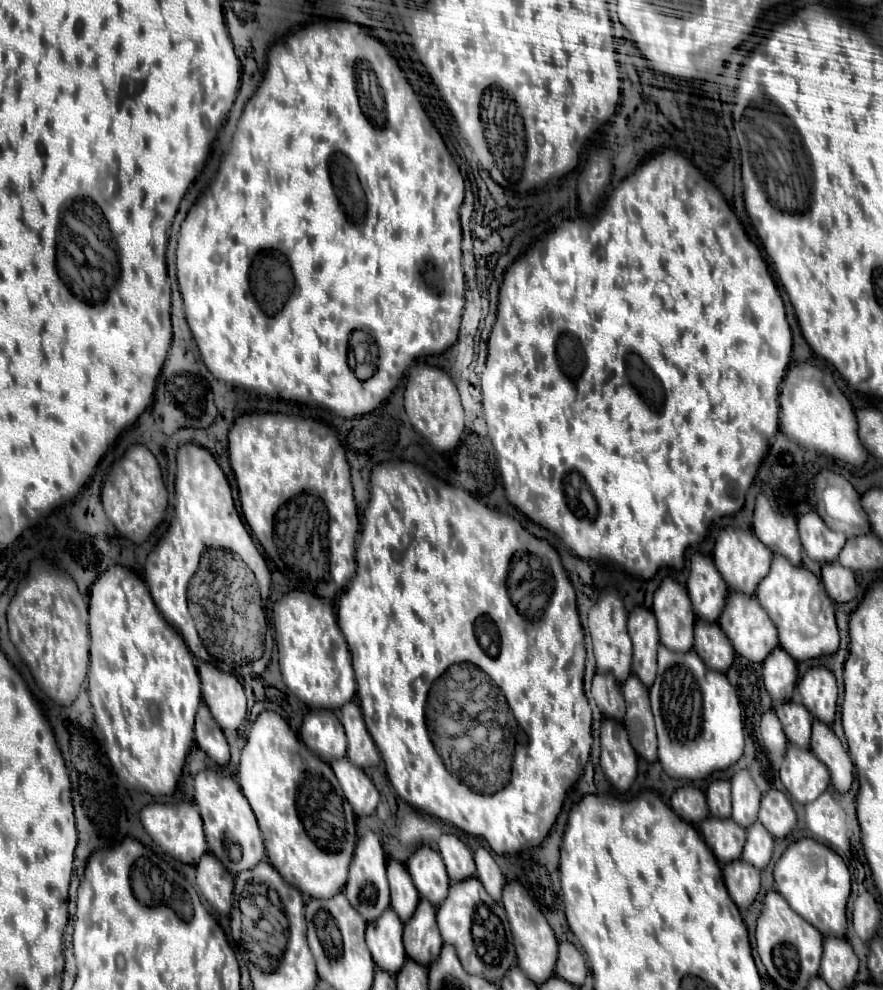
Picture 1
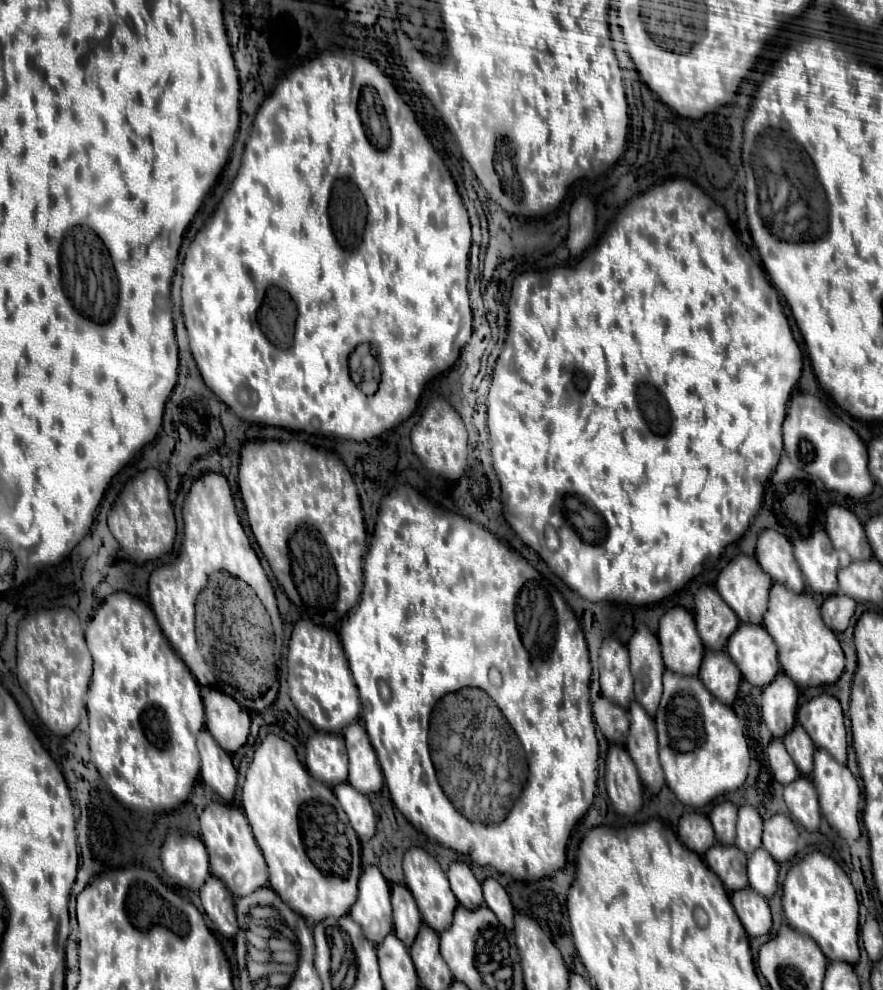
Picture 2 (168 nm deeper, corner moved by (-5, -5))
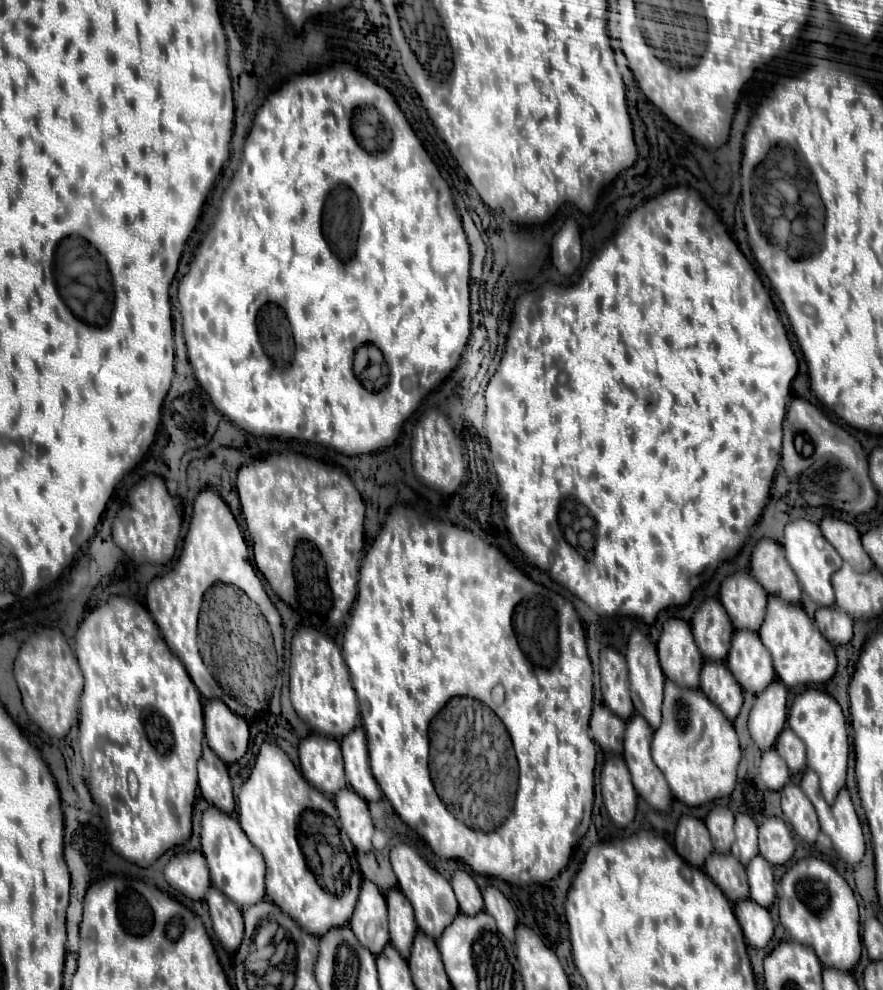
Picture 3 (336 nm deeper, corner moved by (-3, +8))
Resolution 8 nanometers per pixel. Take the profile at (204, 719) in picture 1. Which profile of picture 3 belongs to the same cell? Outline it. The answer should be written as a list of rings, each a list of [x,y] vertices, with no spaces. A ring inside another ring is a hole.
[[[204,744],[202,758],[198,762],[198,786],[202,796],[210,804],[214,804],[216,808],[228,814],[234,812],[234,798],[232,798],[228,768],[208,744]]]

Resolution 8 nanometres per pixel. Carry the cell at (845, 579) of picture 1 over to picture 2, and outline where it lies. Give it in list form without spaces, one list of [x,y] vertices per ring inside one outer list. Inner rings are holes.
[[[834,595],[828,597],[822,605],[822,619],[826,623],[826,627],[830,627],[832,631],[840,633],[848,627],[850,617],[856,611],[856,603],[854,599],[846,597],[846,595]]]

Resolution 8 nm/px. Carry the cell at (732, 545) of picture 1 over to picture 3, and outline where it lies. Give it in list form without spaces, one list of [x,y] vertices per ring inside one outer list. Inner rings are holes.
[[[734,572],[722,580],[720,602],[736,630],[760,630],[766,614],[766,598],[768,594],[762,584],[750,572]]]

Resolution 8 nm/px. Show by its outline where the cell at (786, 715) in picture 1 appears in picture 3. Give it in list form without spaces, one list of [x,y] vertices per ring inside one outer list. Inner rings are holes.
[[[784,728],[784,732],[778,736],[774,748],[786,760],[790,772],[804,772],[804,768],[806,768],[806,748],[804,748],[804,742],[792,732],[792,728]]]

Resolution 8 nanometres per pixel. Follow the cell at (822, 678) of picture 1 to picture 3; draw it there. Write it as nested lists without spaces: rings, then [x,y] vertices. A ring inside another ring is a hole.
[[[806,690],[794,700],[788,716],[788,726],[806,744],[808,768],[812,768],[818,774],[822,794],[830,804],[836,798],[836,792],[846,782],[846,764],[848,764],[848,730],[840,704],[824,692]]]

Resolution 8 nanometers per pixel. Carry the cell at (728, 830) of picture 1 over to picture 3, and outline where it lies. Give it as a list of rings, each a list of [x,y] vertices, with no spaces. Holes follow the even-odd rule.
[[[712,852],[704,864],[704,870],[720,886],[728,900],[736,902],[740,898],[748,898],[746,868],[740,860],[736,860],[736,856]]]

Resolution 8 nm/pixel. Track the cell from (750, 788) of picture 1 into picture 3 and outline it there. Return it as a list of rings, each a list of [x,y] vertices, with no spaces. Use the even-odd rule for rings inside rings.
[[[736,814],[736,840],[732,844],[732,854],[746,866],[752,856],[758,854],[758,826],[750,814]]]

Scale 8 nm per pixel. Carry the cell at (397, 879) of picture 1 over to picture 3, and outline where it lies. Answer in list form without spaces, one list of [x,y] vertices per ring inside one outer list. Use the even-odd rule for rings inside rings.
[[[392,888],[386,894],[386,904],[388,904],[388,924],[390,924],[390,942],[396,946],[396,950],[408,958],[408,952],[414,942],[414,934],[418,930],[416,918],[414,918],[414,908],[410,900],[404,896],[402,890]]]

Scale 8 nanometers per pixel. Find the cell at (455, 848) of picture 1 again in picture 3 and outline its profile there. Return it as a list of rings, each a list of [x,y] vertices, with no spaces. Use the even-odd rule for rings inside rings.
[[[456,870],[452,874],[452,888],[456,892],[456,898],[458,898],[458,904],[460,904],[460,910],[464,914],[476,914],[484,908],[484,900],[482,900],[482,892],[480,888],[476,886],[474,878],[464,870]]]

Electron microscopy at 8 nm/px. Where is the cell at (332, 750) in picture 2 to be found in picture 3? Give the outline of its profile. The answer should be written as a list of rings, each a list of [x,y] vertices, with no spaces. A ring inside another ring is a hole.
[[[310,734],[300,742],[300,768],[304,778],[320,792],[334,796],[346,786],[340,744],[332,736]]]

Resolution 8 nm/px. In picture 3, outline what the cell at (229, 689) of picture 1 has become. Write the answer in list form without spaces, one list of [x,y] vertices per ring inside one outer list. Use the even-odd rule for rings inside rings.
[[[222,700],[204,702],[204,724],[208,746],[226,762],[236,762],[248,748],[248,724]]]

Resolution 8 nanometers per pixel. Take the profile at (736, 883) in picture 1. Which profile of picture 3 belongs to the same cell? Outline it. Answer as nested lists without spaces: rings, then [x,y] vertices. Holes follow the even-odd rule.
[[[744,898],[734,904],[734,914],[750,946],[764,948],[770,942],[774,934],[774,924],[772,924],[770,912],[764,906],[756,904],[752,898]]]

